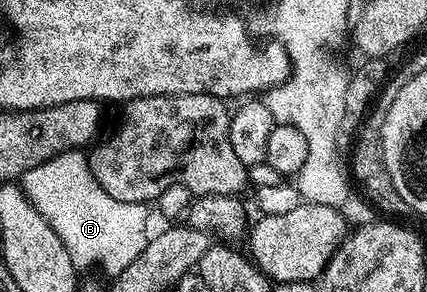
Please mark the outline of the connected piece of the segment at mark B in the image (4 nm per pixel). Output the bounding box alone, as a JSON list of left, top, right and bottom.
[22,149,150,276]

